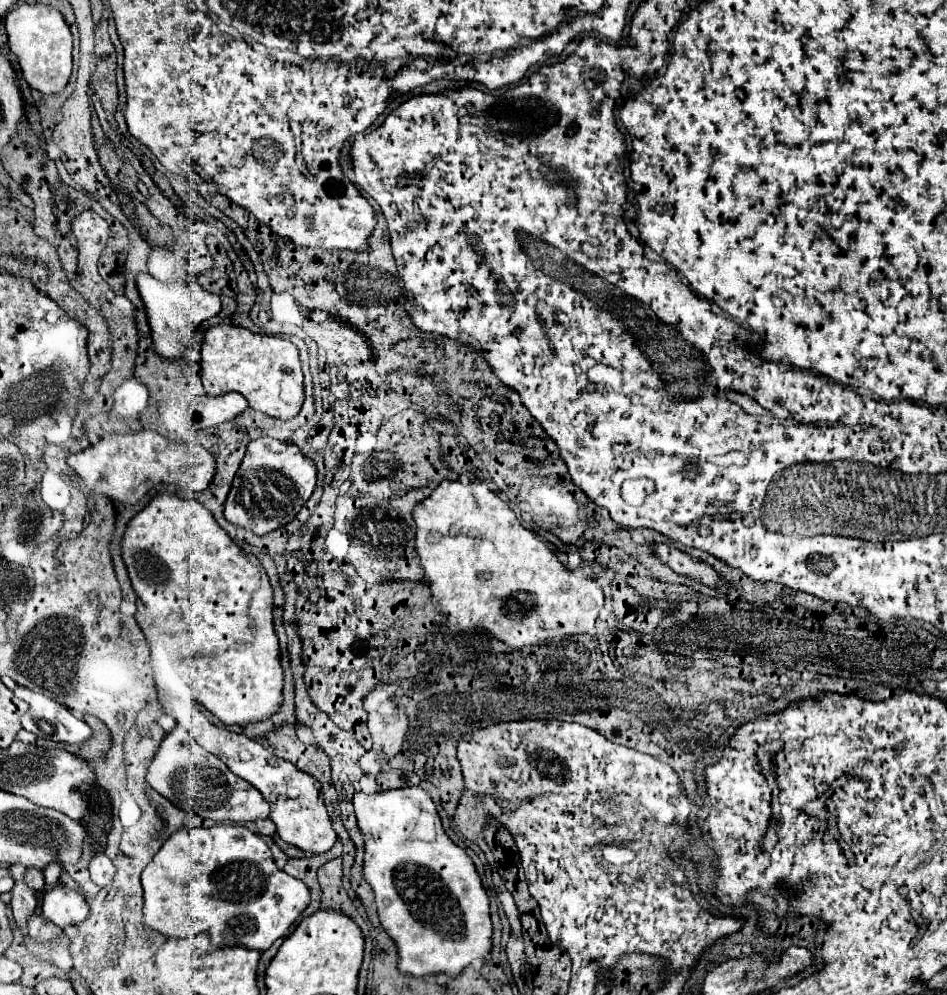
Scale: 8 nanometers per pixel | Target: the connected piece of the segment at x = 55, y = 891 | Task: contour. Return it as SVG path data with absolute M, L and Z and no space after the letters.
M57 885L45 893L41 909L43 915L55 925L59 925L61 929L69 925L77 925L85 921L89 915L87 901L79 893L65 889L63 885Z

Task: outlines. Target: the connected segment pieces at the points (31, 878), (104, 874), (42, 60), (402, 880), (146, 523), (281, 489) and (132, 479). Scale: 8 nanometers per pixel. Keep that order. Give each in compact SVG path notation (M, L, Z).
M27 869L23 881L25 881L33 891L43 891L43 889L45 889L45 879L43 879L43 871L41 871L41 869Z
M99 853L93 857L91 865L89 865L89 873L91 873L91 881L99 887L109 887L115 875L115 865L111 863L111 859L105 853Z
M23 3L5 17L9 49L17 55L25 81L41 93L61 93L71 77L73 37L63 15L49 5Z
M419 785L379 791L373 795L355 793L353 807L357 813L361 835L365 839L363 877L375 893L379 911L383 913L383 903L385 903L389 911L395 909L399 913L419 915L419 929L423 929L421 935L431 933L429 945L419 947L419 955L417 955L419 959L415 961L415 955L411 957L411 973L457 975L475 959L485 961L485 957L491 951L491 933L493 933L491 917L489 917L489 899L471 857L467 857L467 853L459 845L455 845L445 833L431 795Z
M161 493L157 495L141 513L137 513L127 529L125 529L125 537L121 543L123 549L123 559L129 571L129 579L133 583L135 593L139 595L139 599L145 603L145 607L151 611L151 615L155 617L163 617L163 615L179 615L179 623L181 629L187 637L187 645L191 655L191 667L193 667L193 675L191 675L191 689L195 699L207 707L213 715L217 715L221 719L221 723L225 725L247 725L247 723L259 723L265 721L269 717L273 717L281 703L283 703L283 667L281 667L281 651L279 651L279 639L275 633L275 625L273 625L273 589L269 583L269 593L259 593L259 585L261 585L261 565L259 559L251 553L245 553L243 549L239 549L231 537L227 535L225 529L221 529L215 521L215 517L211 517L211 513L207 513L207 509L203 505L199 505L195 499L181 499L177 495L171 493Z
M261 437L249 443L245 459L235 475L225 501L225 519L255 535L269 533L293 521L315 489L317 469L313 461L293 443Z
M155 431L107 435L85 451L69 455L67 465L75 469L87 489L125 505L139 503L159 483L181 485L187 491L203 491L215 477L215 457L207 449L179 445Z

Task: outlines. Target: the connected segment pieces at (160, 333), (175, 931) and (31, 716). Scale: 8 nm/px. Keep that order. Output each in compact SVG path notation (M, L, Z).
M139 273L135 277L135 281L137 281L137 289L141 293L141 299L145 303L145 309L147 309L155 351L159 351L167 359L183 359L195 329L203 321L215 317L221 311L219 297L205 291L199 283L189 283L187 285L183 281L175 281L171 285L171 283L157 281L149 273Z
M187 825L177 829L143 869L141 885L145 893L145 925L165 937L193 937L209 933L211 941L219 947L245 947L261 953L279 937L287 935L289 927L309 905L307 885L277 869L263 837L235 825L215 825L209 829Z
M21 685L13 693L15 697L29 703L29 711L25 713L25 721L21 723L37 737L69 745L83 743L91 737L91 727L85 721L77 719L67 707L59 705L55 699Z

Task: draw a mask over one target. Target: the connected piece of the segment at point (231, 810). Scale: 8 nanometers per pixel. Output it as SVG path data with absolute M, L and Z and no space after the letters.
M175 725L175 729L163 737L157 753L151 759L145 779L173 805L193 811L203 819L247 823L269 817L269 805L261 793L247 781L233 775L219 757L195 743L195 739L191 739L181 725Z

